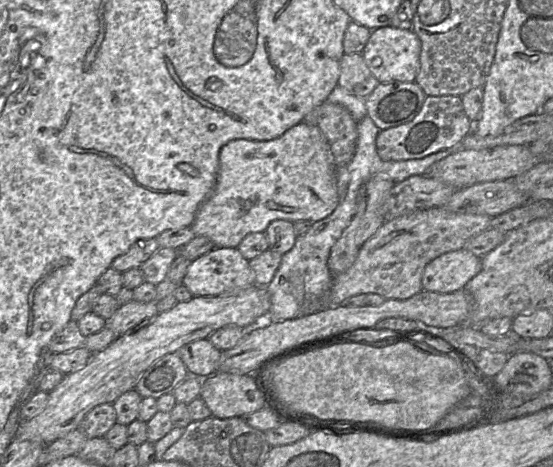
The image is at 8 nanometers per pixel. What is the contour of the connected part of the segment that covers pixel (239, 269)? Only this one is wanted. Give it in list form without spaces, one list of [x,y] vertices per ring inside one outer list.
[[[214,248],[198,257],[189,265],[182,284],[194,297],[215,297],[258,286],[249,261],[242,256],[238,248]]]

